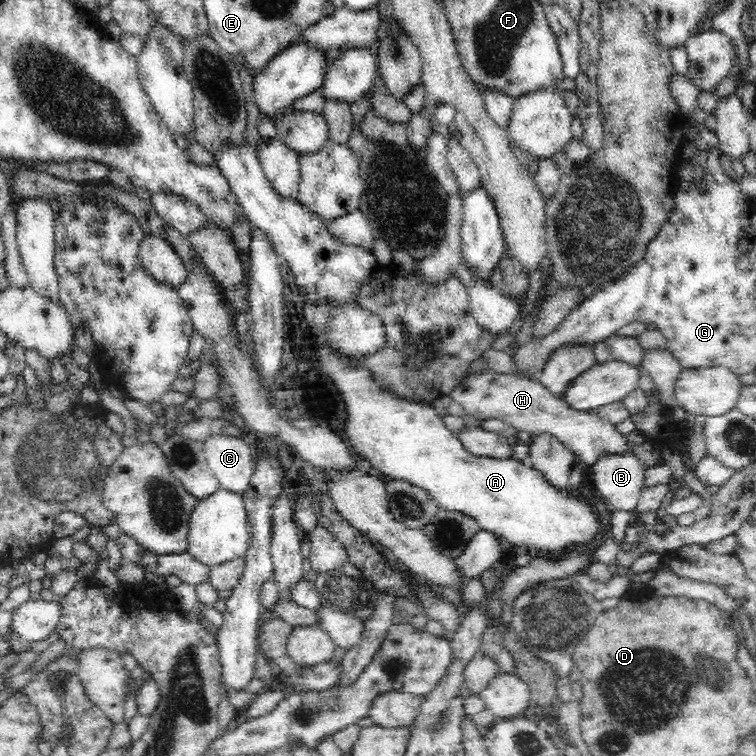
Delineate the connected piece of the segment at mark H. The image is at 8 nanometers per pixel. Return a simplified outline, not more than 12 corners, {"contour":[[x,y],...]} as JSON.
{"contour":[[487,369],[449,394],[464,414],[547,432],[582,464],[632,455],[656,468],[658,443],[628,448],[595,412],[537,380]]}

